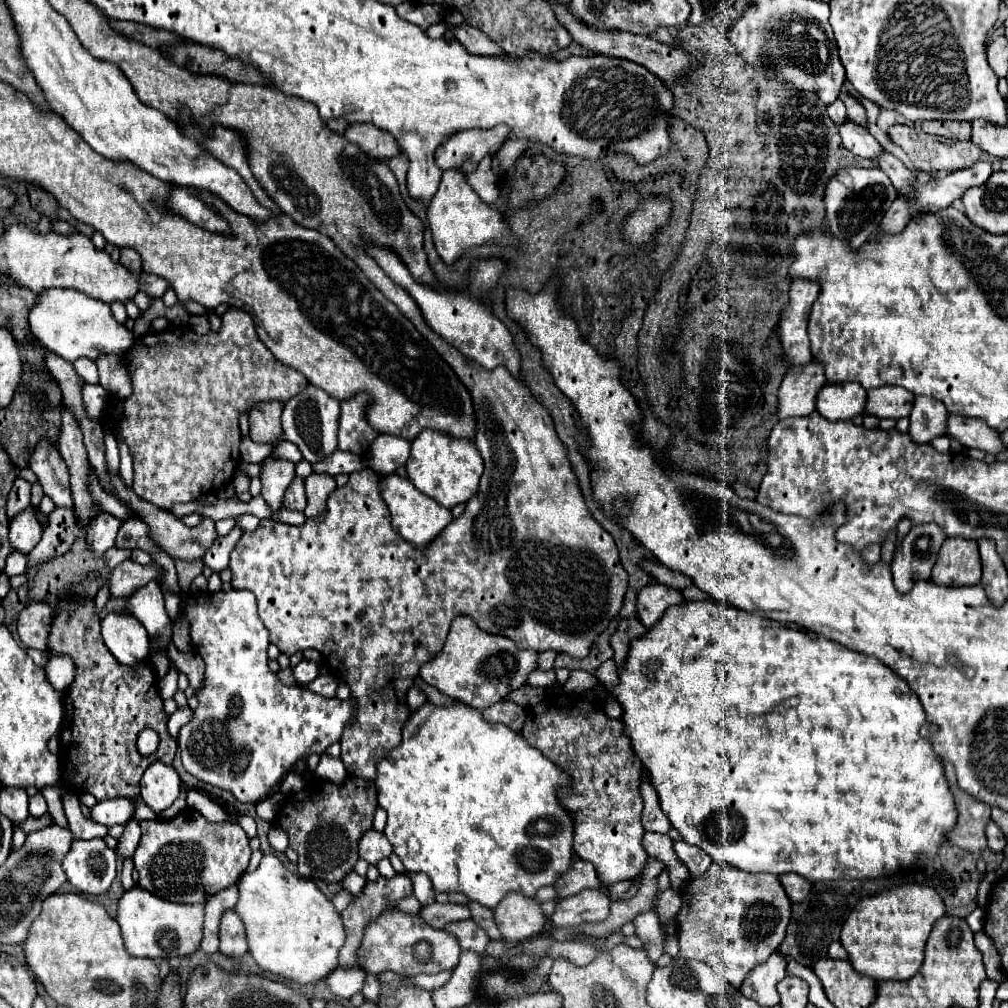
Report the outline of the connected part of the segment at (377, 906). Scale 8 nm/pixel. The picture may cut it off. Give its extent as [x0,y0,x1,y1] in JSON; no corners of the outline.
[339,873,411,967]

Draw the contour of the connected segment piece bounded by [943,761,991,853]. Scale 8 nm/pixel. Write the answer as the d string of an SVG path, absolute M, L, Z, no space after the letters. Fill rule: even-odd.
M943 761L943 769L949 789L955 797L955 809L959 813L955 827L947 831L947 839L969 853L981 853L987 847L985 825L991 821L991 807L959 789L955 781L955 769L949 761Z

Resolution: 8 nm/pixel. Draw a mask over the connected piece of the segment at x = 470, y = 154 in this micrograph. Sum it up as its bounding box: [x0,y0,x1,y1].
[437,125,507,169]

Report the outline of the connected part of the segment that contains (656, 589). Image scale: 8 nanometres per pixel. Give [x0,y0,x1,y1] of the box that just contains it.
[637,583,683,629]

